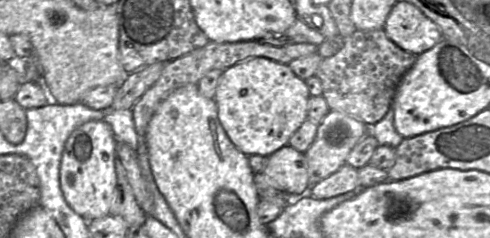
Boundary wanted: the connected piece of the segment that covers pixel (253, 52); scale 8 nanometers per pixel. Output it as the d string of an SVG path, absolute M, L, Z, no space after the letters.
M259 41L215 43L210 42L203 48L194 50L180 58L166 62L159 79L139 98L132 110L135 130L144 139L148 124L163 102L172 92L188 84L198 85L200 79L209 71L221 71L249 58L268 58L282 64L289 64L292 60L308 56L317 52L318 47L311 43L297 43L285 46L274 46Z

